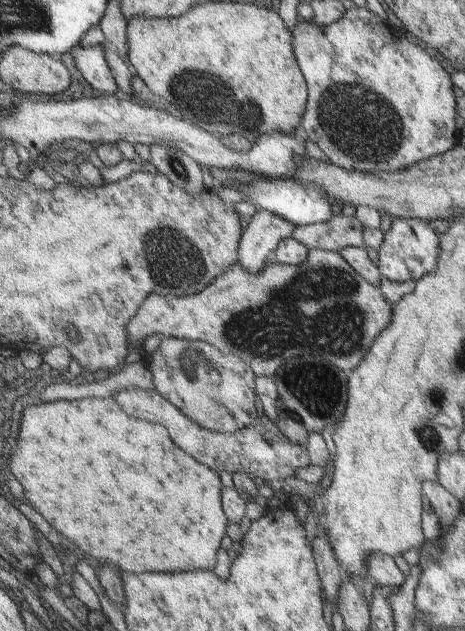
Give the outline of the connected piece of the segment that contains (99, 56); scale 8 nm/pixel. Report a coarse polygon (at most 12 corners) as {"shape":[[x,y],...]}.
{"shape":[[103,43],[76,47],[75,66],[106,96],[118,90]]}

